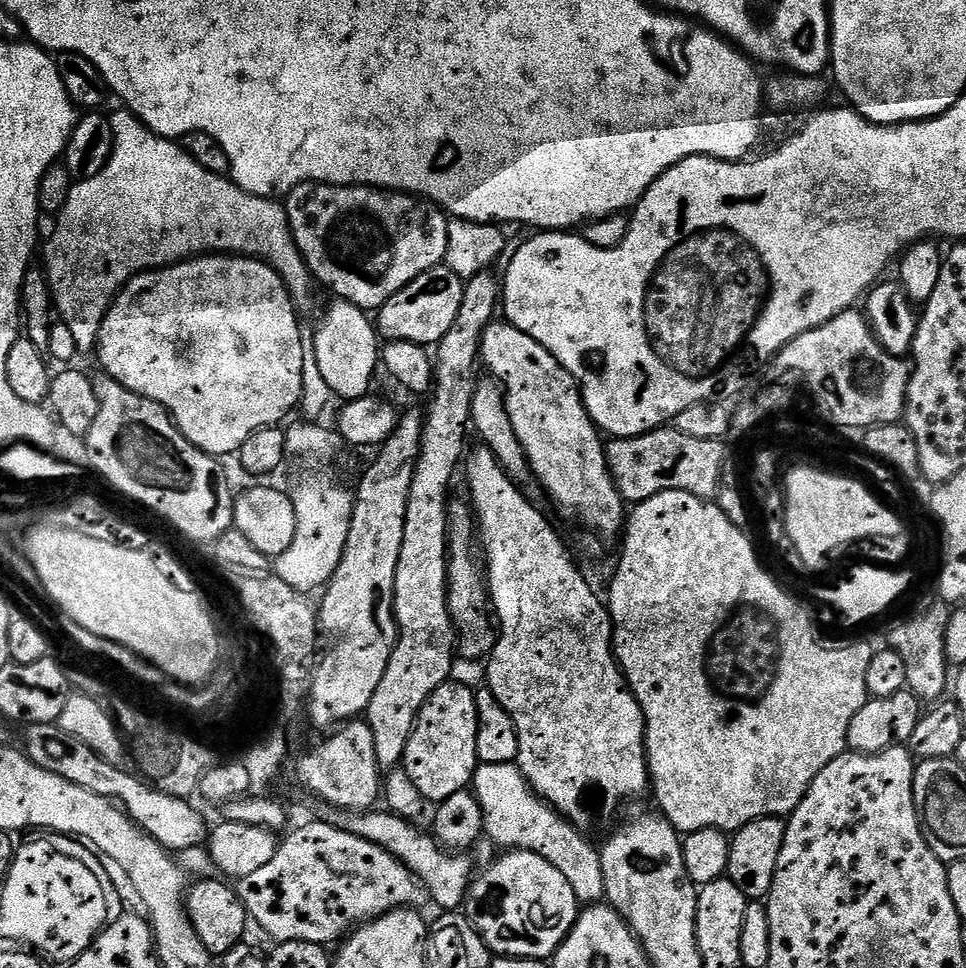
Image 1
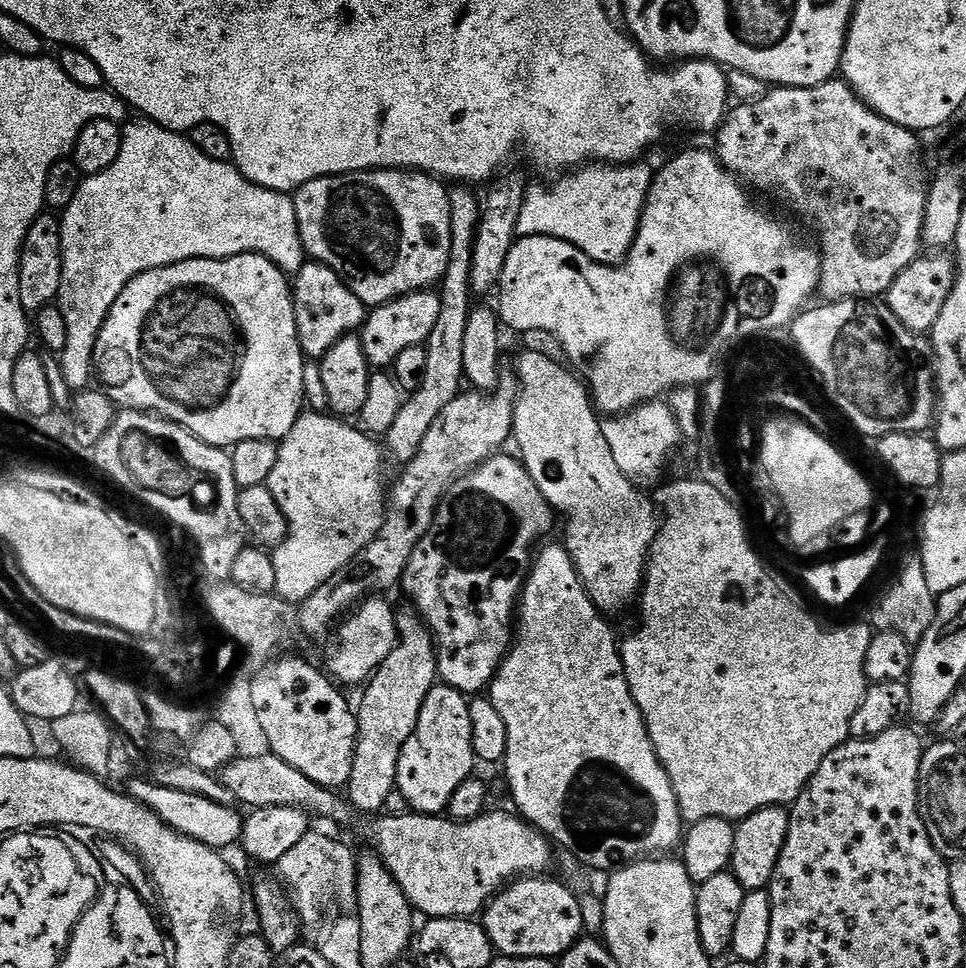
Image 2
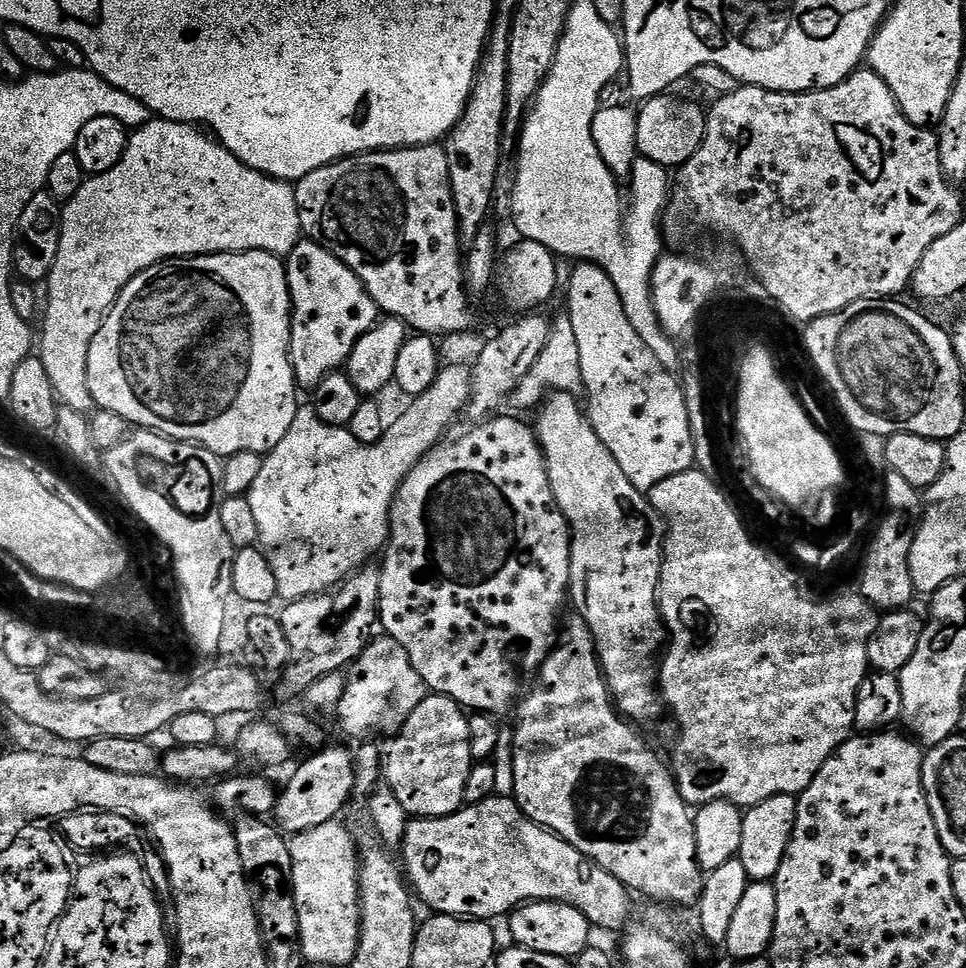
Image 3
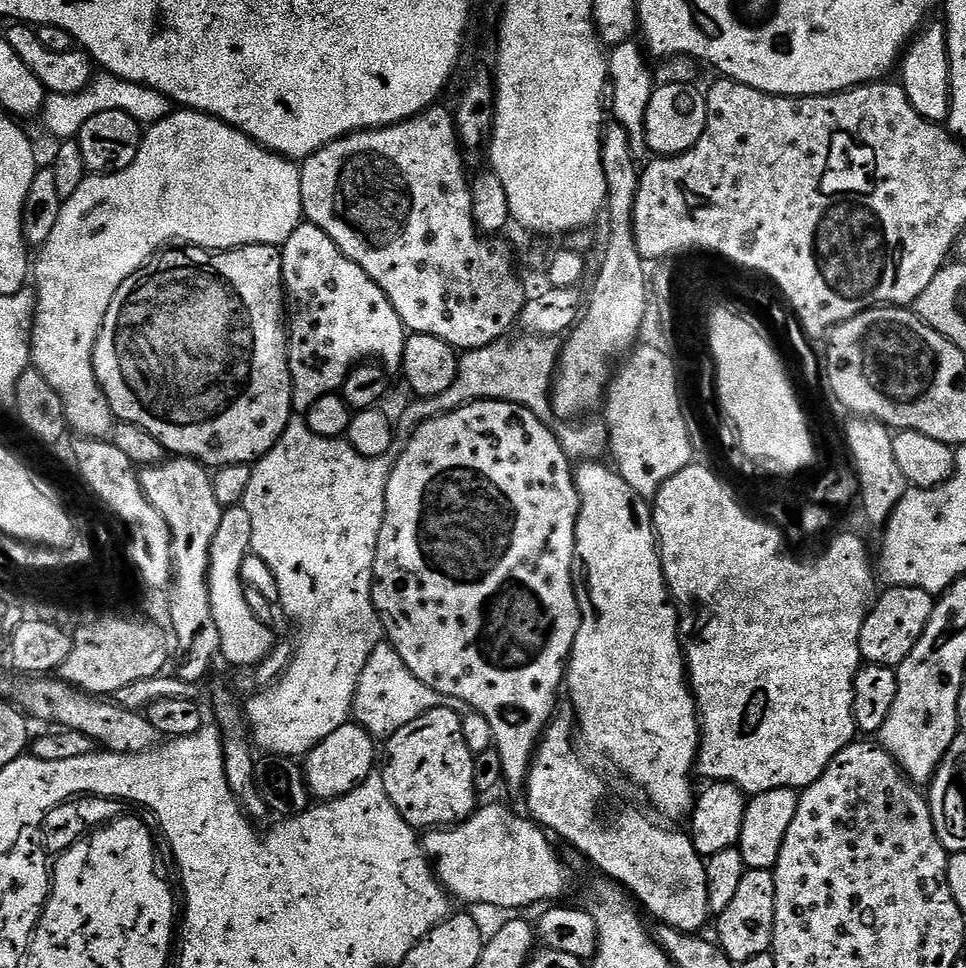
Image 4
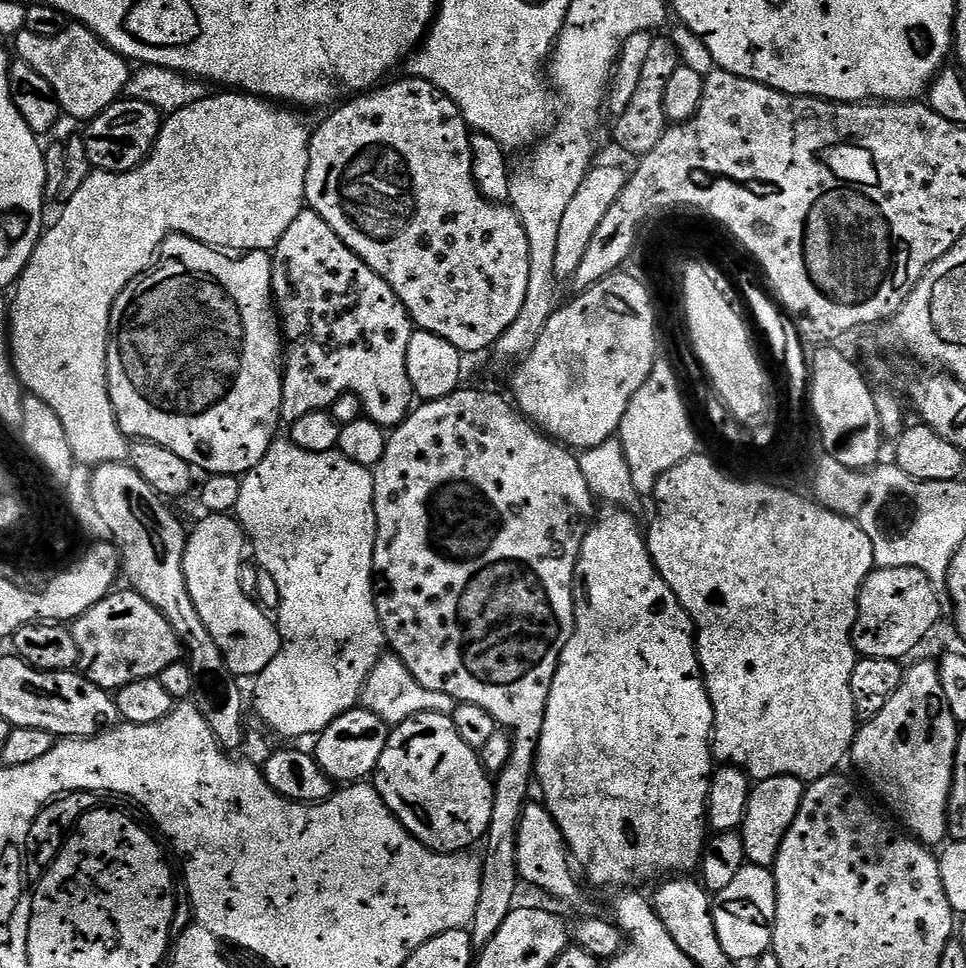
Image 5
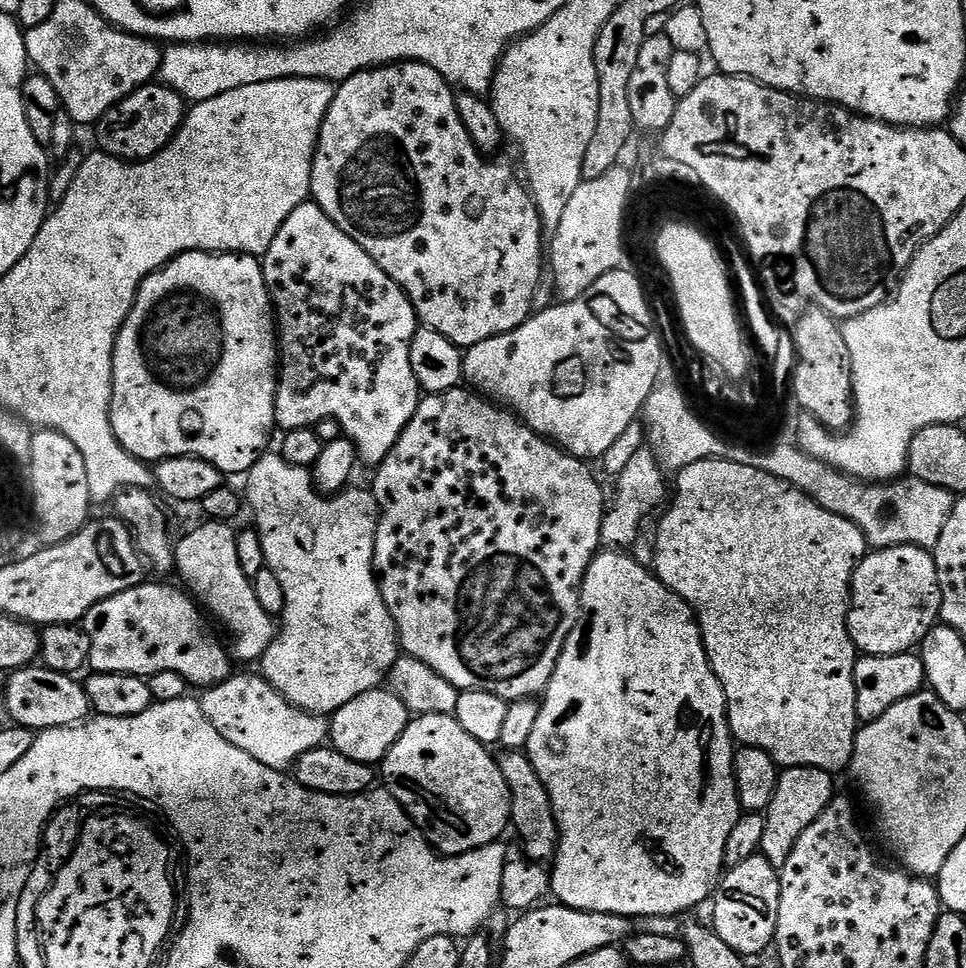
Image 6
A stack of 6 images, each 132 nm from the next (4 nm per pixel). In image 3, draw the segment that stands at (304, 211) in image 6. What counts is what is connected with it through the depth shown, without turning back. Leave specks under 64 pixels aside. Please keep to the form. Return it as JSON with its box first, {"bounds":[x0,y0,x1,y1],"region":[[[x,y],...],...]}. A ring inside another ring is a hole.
{"bounds":[286,238,382,389],"region":[[[304,238],[299,244],[294,246],[292,253],[286,257],[286,267],[288,269],[288,292],[292,296],[292,333],[290,334],[290,358],[292,359],[292,369],[294,370],[294,378],[297,385],[301,389],[315,389],[317,384],[320,384],[326,379],[330,373],[337,371],[347,361],[348,356],[354,350],[354,346],[358,342],[358,338],[362,338],[362,334],[369,332],[374,325],[381,319],[382,313],[376,307],[374,298],[370,298],[370,294],[365,290],[364,283],[354,274],[354,270],[350,270],[341,260],[334,258],[334,254],[330,254],[321,244],[315,244],[313,240]]]}

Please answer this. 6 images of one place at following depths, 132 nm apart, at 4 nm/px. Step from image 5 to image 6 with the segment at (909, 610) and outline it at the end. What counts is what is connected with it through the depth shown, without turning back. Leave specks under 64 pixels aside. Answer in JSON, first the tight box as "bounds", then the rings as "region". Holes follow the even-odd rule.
{"bounds":[848,544,942,656],"region":[[[899,544],[869,551],[852,576],[848,633],[865,656],[912,652],[940,620],[942,590],[936,557],[929,549]]]}

